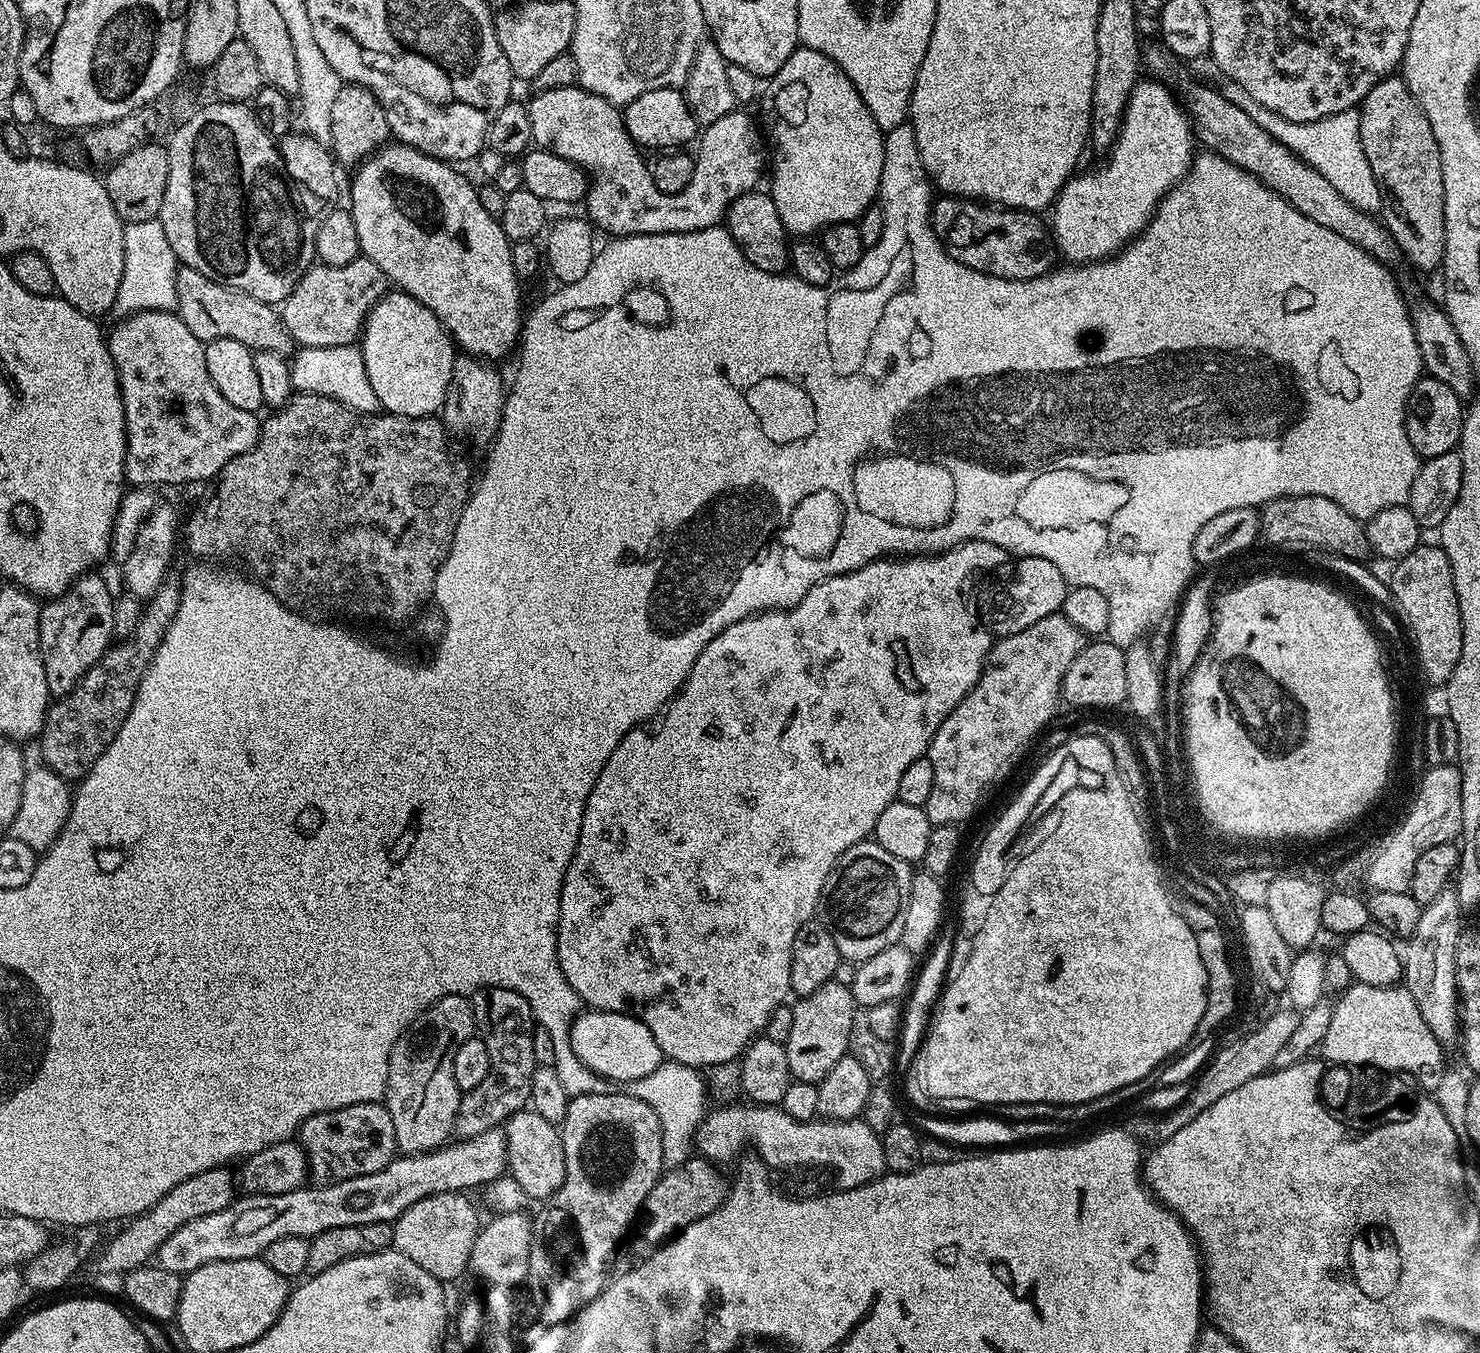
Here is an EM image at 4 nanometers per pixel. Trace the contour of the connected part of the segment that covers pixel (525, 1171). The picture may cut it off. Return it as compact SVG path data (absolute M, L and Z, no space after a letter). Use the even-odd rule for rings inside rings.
M525 1110L516 1112L503 1125L506 1134L506 1146L508 1147L508 1171L507 1175L522 1186L525 1197L529 1201L547 1201L562 1186L566 1178L566 1158L564 1147L560 1141L560 1129L557 1125L546 1122L542 1114Z

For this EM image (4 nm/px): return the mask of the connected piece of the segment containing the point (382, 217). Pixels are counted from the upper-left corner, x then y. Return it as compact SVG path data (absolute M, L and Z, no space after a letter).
M399 142L389 143L373 152L355 169L356 177L352 180L350 211L354 218L354 230L358 230L358 242L363 256L370 262L374 262L374 266L378 266L382 270L382 274L386 274L389 281L399 291L404 292L407 296L413 296L415 300L422 302L422 306L426 306L436 315L461 353L475 356L477 360L497 362L496 360L502 359L511 348L513 351L517 347L518 337L522 331L522 312L520 316L522 282L514 274L514 262L510 262L513 241L509 240L508 235L502 230L499 219L486 214L482 202L478 202L477 185L475 183L472 185L462 173L455 172L452 168L455 167L449 161L427 156L425 152L420 152L417 148L411 148L408 144Z

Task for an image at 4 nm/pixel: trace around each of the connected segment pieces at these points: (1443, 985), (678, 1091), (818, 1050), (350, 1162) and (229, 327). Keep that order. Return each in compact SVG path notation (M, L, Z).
M1453 885L1443 888L1433 902L1426 904L1420 911L1418 924L1407 941L1402 954L1402 980L1414 1002L1418 1005L1418 1010L1422 1013L1422 1018L1436 1038L1443 1045L1452 1045L1459 1039L1459 996L1457 994L1456 978L1456 956L1457 946L1464 930L1462 926L1462 915L1464 909L1460 904L1460 899Z
M666 1058L658 1066L658 1070L646 1074L646 1078L638 1078L627 1085L628 1095L646 1102L654 1110L654 1114L658 1114L662 1130L664 1162L668 1168L677 1168L679 1164L685 1164L693 1155L696 1132L704 1121L706 1109L709 1107L706 1080L704 1076L703 1078L700 1076L703 1076L701 1069L691 1068L682 1062Z
M839 979L826 981L818 990L808 996L801 996L792 1008L792 1025L788 1028L788 1040L783 1041L789 1074L792 1080L801 1080L819 1085L821 1080L834 1070L838 1058L849 1055L848 1039L852 1023L858 1015L858 1005L847 983L839 984Z
M380 1102L374 1104L355 1104L354 1106L339 1108L333 1112L319 1112L318 1114L314 1114L301 1122L300 1131L298 1133L298 1143L304 1147L304 1153L308 1156L309 1177L320 1186L325 1184L335 1184L338 1180L349 1180L350 1178L358 1178L359 1176L365 1176L366 1174L374 1174L378 1170L382 1170L390 1161L395 1160L398 1155L396 1139L394 1138L394 1122L390 1118L387 1107Z
M177 267L175 311L182 322L186 322L190 334L205 342L231 342L252 352L288 354L294 348L292 335L280 321L279 311L273 305L258 302L258 298L250 298L250 294L227 288L224 284L215 284L206 278L206 274L198 274L193 268Z

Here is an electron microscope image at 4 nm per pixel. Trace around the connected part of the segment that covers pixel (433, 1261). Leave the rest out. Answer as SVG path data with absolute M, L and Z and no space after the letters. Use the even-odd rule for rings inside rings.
M462 1192L430 1194L422 1202L414 1202L392 1224L392 1248L406 1254L426 1274L434 1274L441 1282L456 1280L469 1271L470 1254L474 1250L474 1238L480 1233L482 1219L476 1213L469 1197Z

